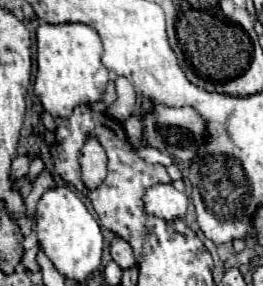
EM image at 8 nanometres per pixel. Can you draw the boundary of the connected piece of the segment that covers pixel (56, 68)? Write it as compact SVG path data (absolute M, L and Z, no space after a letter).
M41 24L37 28L35 94L53 118L67 118L75 106L103 98L109 70L101 64L101 50L101 38L87 24Z

